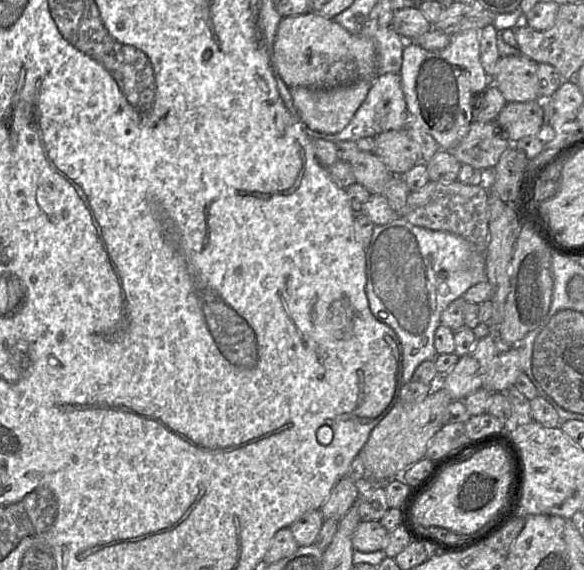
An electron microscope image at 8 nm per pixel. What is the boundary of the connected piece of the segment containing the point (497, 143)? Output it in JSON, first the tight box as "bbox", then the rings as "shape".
{"bbox":[449,122,511,171],"shape":[[[472,122],[466,136],[449,151],[462,165],[470,165],[482,171],[491,170],[498,163],[502,153],[511,147],[511,142],[501,135],[495,122]]]}

